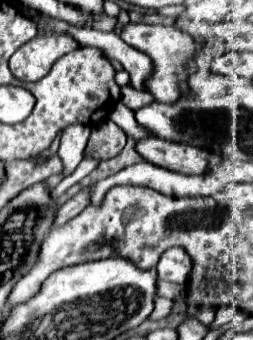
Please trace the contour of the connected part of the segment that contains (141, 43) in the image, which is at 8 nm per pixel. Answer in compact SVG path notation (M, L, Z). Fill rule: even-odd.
M128 22L122 28L120 38L126 44L140 48L148 56L152 56L152 60L156 64L156 74L152 74L152 80L148 80L148 90L154 94L154 98L158 102L164 102L164 104L178 102L180 100L180 88L176 88L176 84L180 84L180 80L188 78L184 74L184 64L188 64L188 56L192 56L192 52L196 52L196 42L192 40L192 36L184 36L184 32L180 32L176 26L162 26L162 24L150 26L150 24Z

